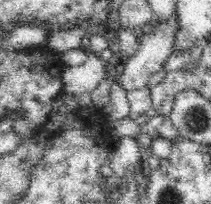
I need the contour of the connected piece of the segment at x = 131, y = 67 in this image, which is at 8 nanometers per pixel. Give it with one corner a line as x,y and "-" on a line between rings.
172,16
168,22
154,28
150,35
140,34
138,52
130,56
115,80
127,92
150,85
163,72
164,63
173,54
173,42
176,38
178,23

